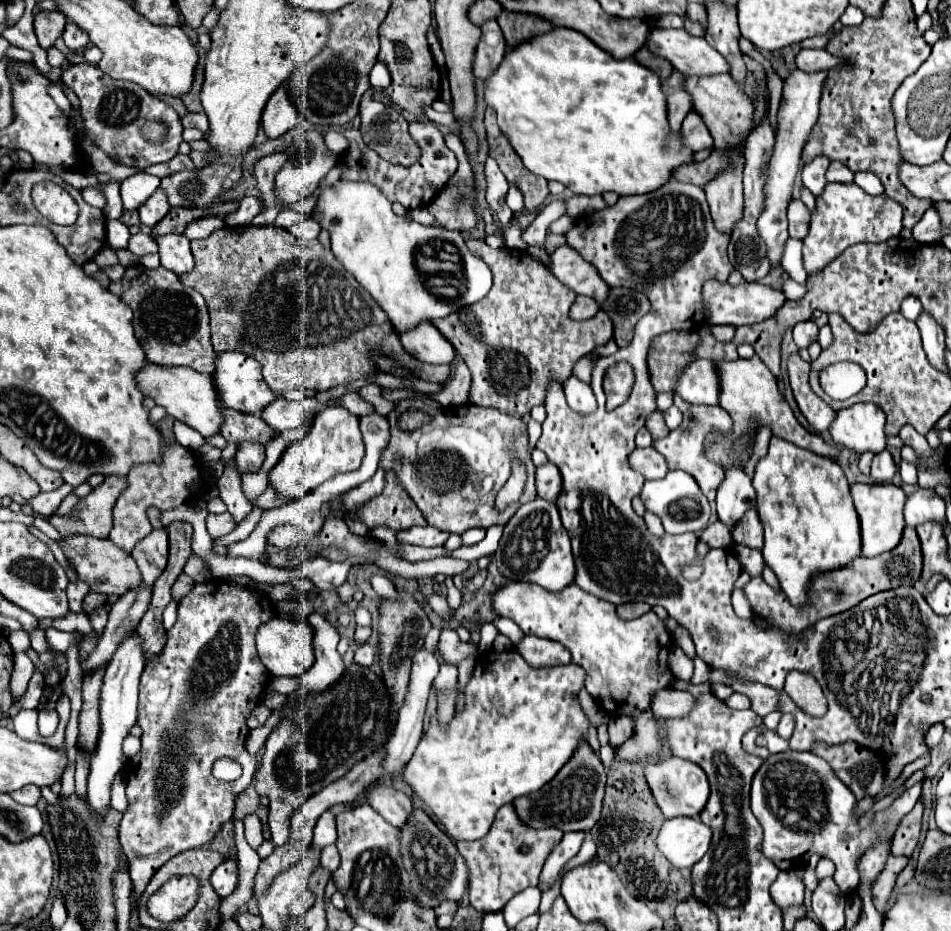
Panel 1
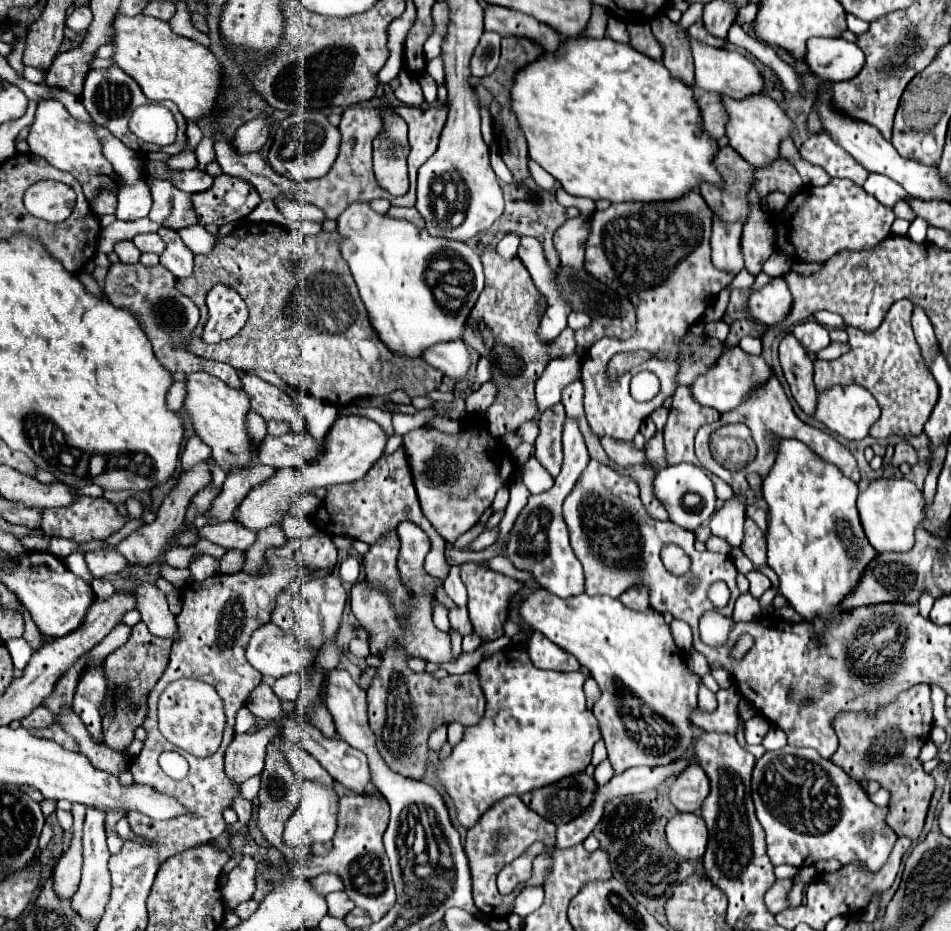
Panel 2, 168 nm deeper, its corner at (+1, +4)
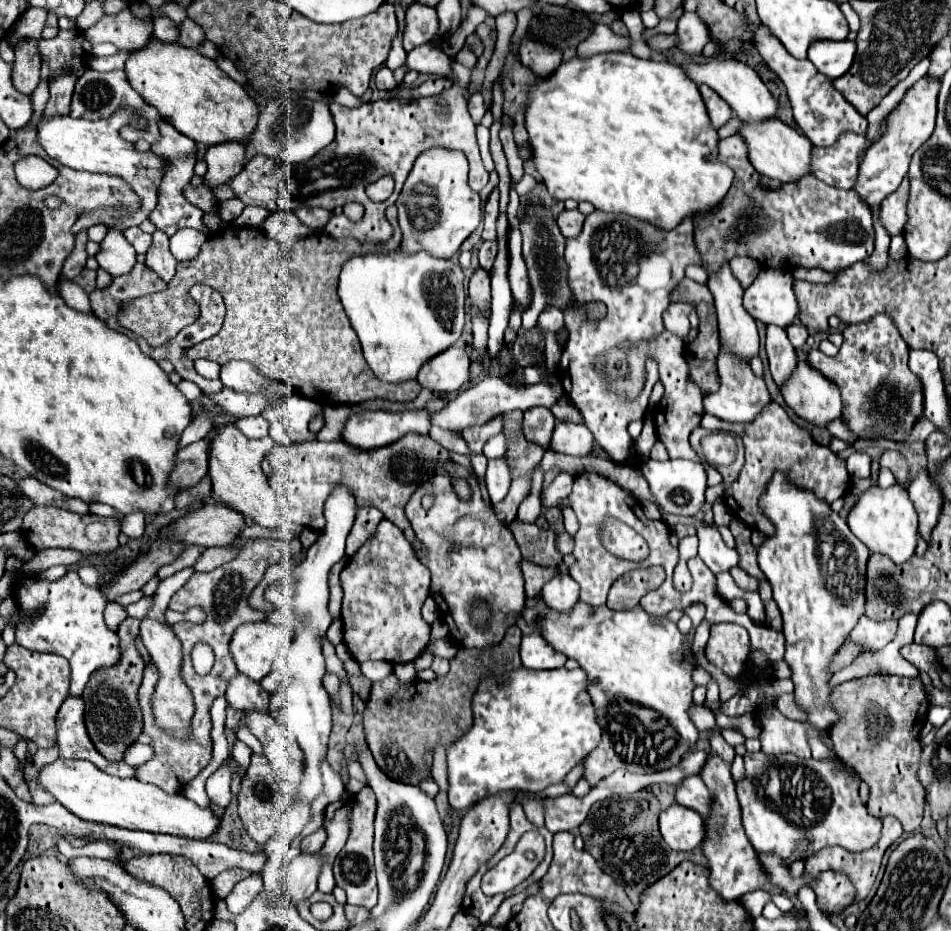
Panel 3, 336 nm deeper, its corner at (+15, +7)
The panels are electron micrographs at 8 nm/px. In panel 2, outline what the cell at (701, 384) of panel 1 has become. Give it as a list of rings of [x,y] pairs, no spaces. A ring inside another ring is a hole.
[[[734,345],[734,349],[728,349],[718,361],[716,365],[712,365],[702,377],[696,379],[696,383],[692,385],[692,393],[696,397],[696,401],[700,401],[706,407],[714,407],[720,413],[728,413],[730,409],[736,409],[738,405],[742,405],[750,393],[754,393],[754,389],[758,389],[758,385],[766,383],[772,377],[772,369],[770,365],[758,355],[748,355],[744,353],[738,345]]]

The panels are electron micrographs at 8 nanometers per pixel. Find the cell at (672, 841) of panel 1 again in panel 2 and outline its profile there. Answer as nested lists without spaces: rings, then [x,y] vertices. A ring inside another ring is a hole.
[[[678,813],[666,825],[668,845],[684,859],[696,861],[704,855],[708,843],[706,823],[696,813]]]

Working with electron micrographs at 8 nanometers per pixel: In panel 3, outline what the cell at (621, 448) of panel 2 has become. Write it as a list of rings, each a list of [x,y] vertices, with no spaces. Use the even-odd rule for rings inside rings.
[[[558,422],[552,434],[552,450],[570,454],[570,456],[586,456],[594,448],[592,432],[574,422]]]

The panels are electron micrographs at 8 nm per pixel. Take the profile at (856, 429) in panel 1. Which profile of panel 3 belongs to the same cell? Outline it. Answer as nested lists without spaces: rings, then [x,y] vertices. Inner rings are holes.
[[[798,354],[798,366],[790,378],[790,382],[786,382],[786,386],[782,388],[782,396],[786,400],[786,404],[806,422],[816,424],[816,426],[826,426],[836,418],[842,418],[842,410],[844,410],[844,400],[842,394],[838,390],[838,386],[834,382],[830,382],[828,378],[824,378],[818,370],[812,370],[808,366],[808,362],[804,362],[806,354]]]

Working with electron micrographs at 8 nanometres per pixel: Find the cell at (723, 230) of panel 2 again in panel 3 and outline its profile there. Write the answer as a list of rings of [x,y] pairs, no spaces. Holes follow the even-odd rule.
[[[724,262],[724,266],[720,266],[720,270],[712,272],[708,278],[708,288],[714,296],[716,302],[716,314],[718,314],[718,328],[720,328],[720,340],[722,344],[732,350],[734,354],[740,354],[746,362],[758,354],[758,330],[756,330],[756,322],[754,318],[744,310],[742,306],[742,286],[740,282],[734,278],[730,264]]]

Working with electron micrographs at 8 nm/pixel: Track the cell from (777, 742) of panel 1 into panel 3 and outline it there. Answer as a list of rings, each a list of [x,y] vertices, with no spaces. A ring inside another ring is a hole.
[[[722,728],[720,730],[722,732],[722,736],[724,736],[724,740],[730,744],[730,746],[736,746],[736,744],[744,744],[744,734],[738,730],[738,728]]]

